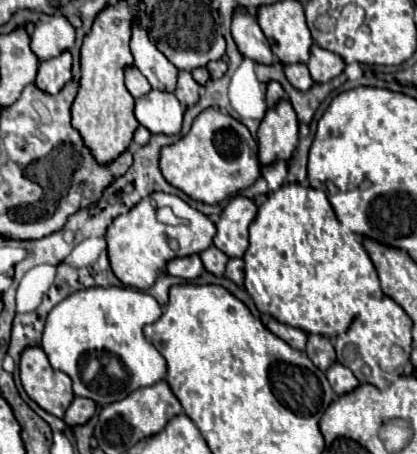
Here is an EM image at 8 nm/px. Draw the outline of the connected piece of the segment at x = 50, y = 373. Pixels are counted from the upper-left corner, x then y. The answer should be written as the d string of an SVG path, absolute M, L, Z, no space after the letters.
M28 348L20 358L20 380L26 394L48 414L64 416L74 400L72 380L58 370L52 370L42 348Z

